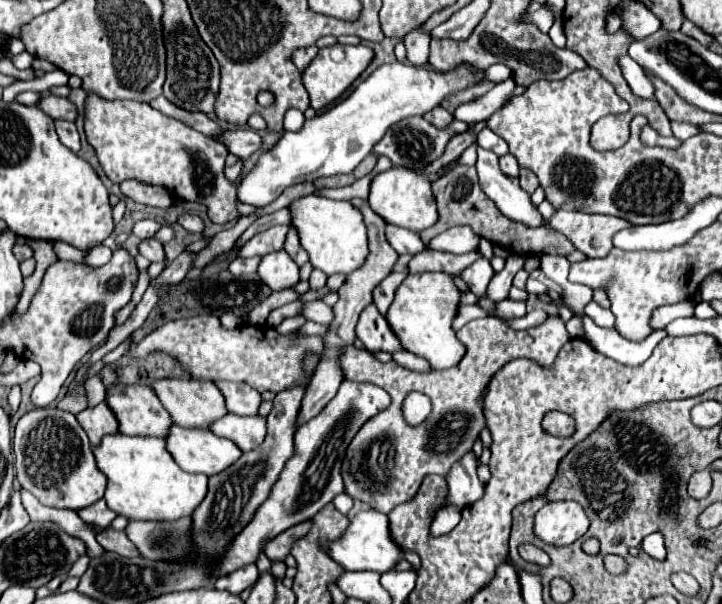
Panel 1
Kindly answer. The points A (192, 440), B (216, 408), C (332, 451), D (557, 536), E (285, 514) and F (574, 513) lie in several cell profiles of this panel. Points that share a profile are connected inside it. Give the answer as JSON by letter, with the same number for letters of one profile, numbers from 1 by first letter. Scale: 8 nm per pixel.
{"A":1,"B":2,"C":3,"D":4,"E":3,"F":4}

